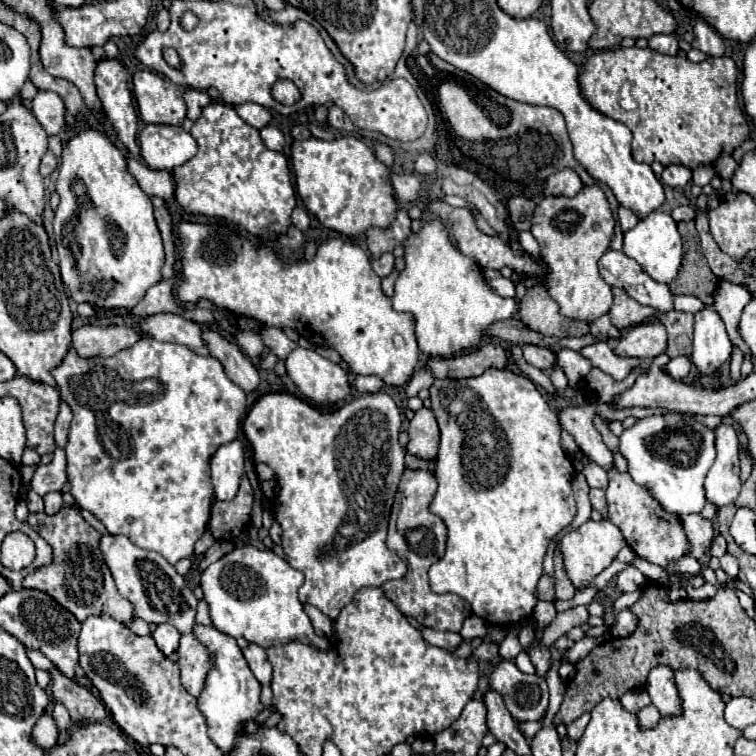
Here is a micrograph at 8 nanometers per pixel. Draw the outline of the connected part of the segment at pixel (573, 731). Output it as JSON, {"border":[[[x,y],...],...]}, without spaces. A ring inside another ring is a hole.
{"border":[[[584,713],[584,715],[578,717],[576,721],[572,721],[572,723],[568,725],[568,737],[574,739],[574,741],[578,741],[578,739],[582,737],[582,733],[584,733],[588,721],[590,721],[590,713]]]}

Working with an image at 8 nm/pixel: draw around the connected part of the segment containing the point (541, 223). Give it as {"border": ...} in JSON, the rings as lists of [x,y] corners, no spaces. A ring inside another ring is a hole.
{"border":[[[596,183],[584,185],[574,197],[542,197],[536,205],[530,231],[540,243],[540,257],[546,265],[546,275],[544,279],[532,279],[532,283],[542,283],[548,289],[560,305],[562,315],[592,323],[612,307],[612,291],[600,275],[598,261],[610,249],[614,225],[616,221],[610,203]]]}

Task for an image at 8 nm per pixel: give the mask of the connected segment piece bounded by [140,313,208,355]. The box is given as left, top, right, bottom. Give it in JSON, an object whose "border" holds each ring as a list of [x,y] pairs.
{"border":[[[156,313],[148,315],[140,321],[140,329],[146,335],[152,335],[158,341],[172,341],[190,347],[196,353],[208,353],[202,337],[200,337],[200,325],[194,321],[188,321],[174,313]]]}

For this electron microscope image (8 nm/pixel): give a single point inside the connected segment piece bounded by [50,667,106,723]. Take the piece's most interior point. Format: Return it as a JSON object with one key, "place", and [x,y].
{"place":[81,704]}

